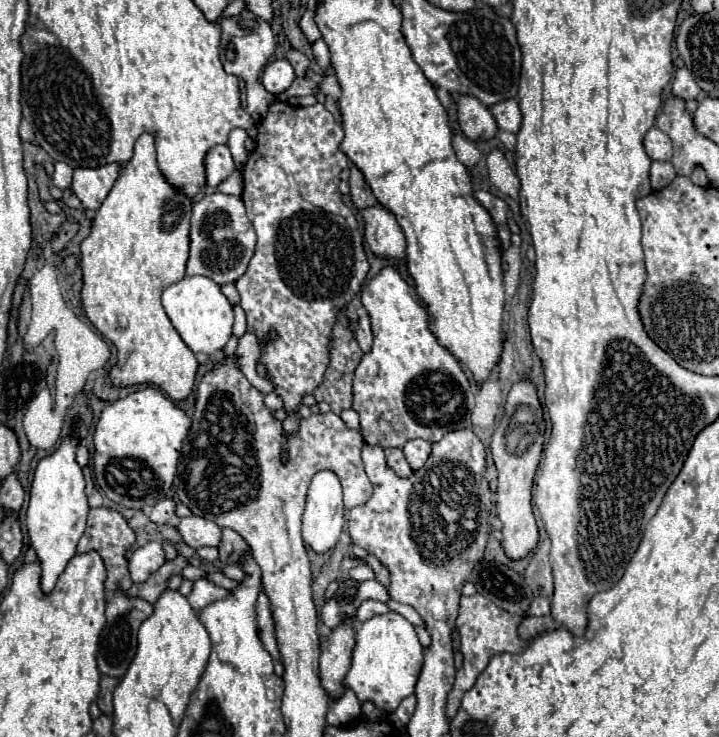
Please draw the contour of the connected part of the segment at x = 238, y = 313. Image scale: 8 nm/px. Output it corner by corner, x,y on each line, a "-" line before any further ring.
237,306
235,308
235,324
233,324
233,336
241,338
243,334
247,332
247,326
245,326
245,312

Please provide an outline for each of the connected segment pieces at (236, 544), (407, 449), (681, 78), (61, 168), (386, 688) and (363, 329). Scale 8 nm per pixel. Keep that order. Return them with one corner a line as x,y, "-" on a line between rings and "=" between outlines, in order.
223,528
223,536
221,536
221,542
217,546
219,550
219,560
223,564
231,564
231,562
239,562
241,554
247,550
247,542
235,532
235,530
229,530
229,528
=
409,440
405,446
403,446
403,454
405,454
405,458
407,458
407,462
411,464
411,468
413,470
419,470
425,462
427,462
427,458
429,458
429,454
431,454
431,442
427,442
427,440
=
679,68
673,78
673,94
683,100
689,100
689,98
697,98
699,92
701,88
695,84
691,72
687,68
=
57,162
55,164
55,174
53,174
53,184
61,190
71,186
71,178
73,178
73,170
69,166
65,166
65,162
=
397,612
373,616
357,626
357,644
351,656
351,668
343,678
343,686
353,690
359,702
371,700
381,710
395,710
403,698
415,692
415,684
423,666
423,646
411,622
=
363,314
359,316
359,324
357,324
357,330
355,330
355,340
359,344
359,348
363,352
367,352
371,348
371,342
373,342
373,336
371,336
371,328
369,328
369,316

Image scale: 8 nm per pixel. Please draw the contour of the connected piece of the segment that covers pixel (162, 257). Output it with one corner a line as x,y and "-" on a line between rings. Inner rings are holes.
143,134
135,142
133,158
121,168
113,190
109,192
101,208
95,212
89,236
81,242
81,304
89,322
117,348
117,362
109,370
109,380
115,388
149,384
161,388
171,400
185,400
195,386
195,354
181,340
161,304
161,292
167,286
185,278
185,262
189,256
191,208
193,202
165,182
163,174
157,168
153,136

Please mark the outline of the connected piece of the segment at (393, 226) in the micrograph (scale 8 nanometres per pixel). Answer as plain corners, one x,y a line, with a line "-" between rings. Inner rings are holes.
383,206
363,210
365,220
365,242
375,256
403,260
405,258
405,236
395,216

